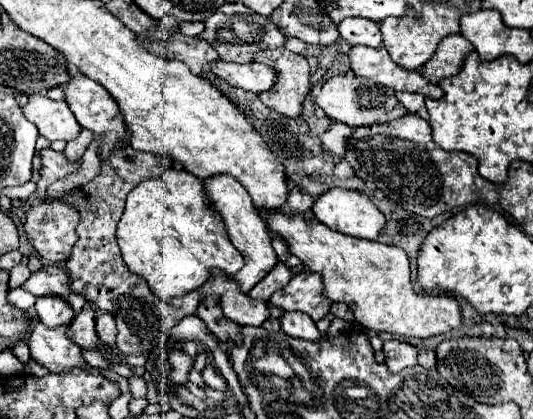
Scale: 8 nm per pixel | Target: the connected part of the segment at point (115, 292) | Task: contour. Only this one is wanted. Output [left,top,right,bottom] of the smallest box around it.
[62,146,200,354]

